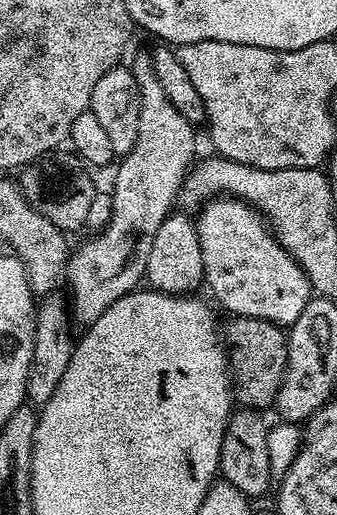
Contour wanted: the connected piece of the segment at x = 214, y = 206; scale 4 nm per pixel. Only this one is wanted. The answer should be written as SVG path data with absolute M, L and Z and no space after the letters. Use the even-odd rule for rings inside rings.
M217 197L208 200L199 208L196 228L198 245L202 245L204 283L212 290L213 297L229 311L229 316L258 317L281 325L291 325L298 321L298 313L306 309L314 292L298 261L294 261L294 257L290 257L290 253L282 249L282 245L272 234L272 228L259 211L255 211L240 199Z

